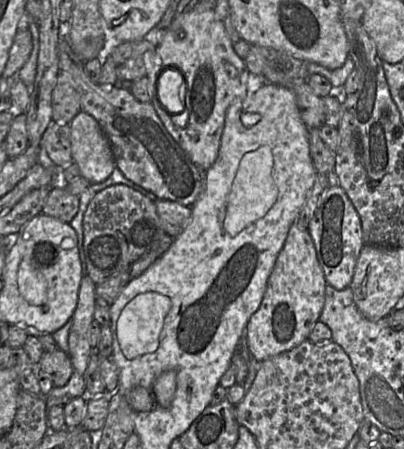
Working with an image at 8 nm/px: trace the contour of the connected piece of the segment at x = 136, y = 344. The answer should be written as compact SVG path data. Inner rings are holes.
M155 291L140 293L121 311L117 338L127 359L154 352L164 318L170 309L169 297Z

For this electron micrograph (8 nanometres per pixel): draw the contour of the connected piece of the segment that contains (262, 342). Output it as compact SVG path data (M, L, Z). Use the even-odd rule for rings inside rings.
M293 223L269 275L261 304L246 325L251 355L262 362L308 339L323 309L326 285L308 229L301 229Z

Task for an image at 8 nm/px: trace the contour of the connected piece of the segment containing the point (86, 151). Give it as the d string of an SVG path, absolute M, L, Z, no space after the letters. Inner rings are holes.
M80 111L69 123L71 154L91 184L108 179L116 168L111 144L98 121Z

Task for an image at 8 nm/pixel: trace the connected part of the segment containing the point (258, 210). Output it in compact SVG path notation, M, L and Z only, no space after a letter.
M260 147L247 152L240 160L238 170L232 182L225 217L224 230L231 236L236 236L248 225L262 218L277 198L277 186L272 178L273 155L269 147Z

